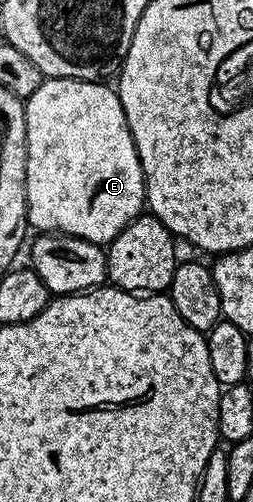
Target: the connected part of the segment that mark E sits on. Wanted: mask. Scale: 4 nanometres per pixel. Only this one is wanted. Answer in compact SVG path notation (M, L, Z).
M48 78L24 100L28 143L26 206L28 223L37 228L37 233L77 236L107 246L145 207L144 175L124 113L124 101L115 87L108 86L94 80Z

